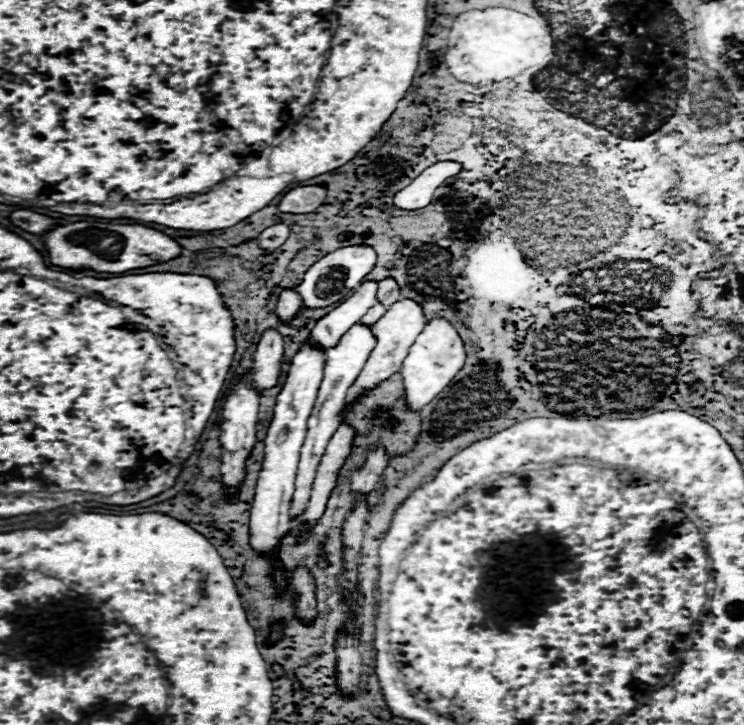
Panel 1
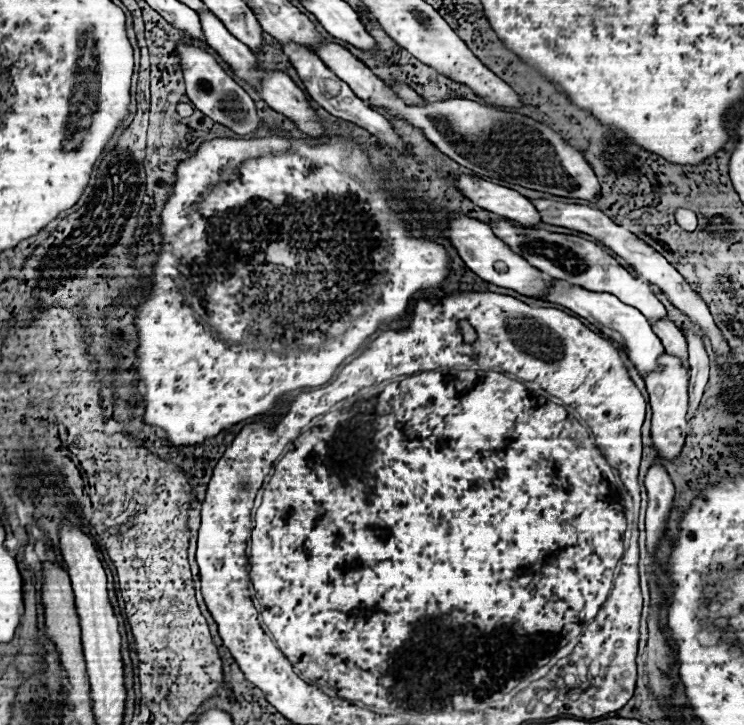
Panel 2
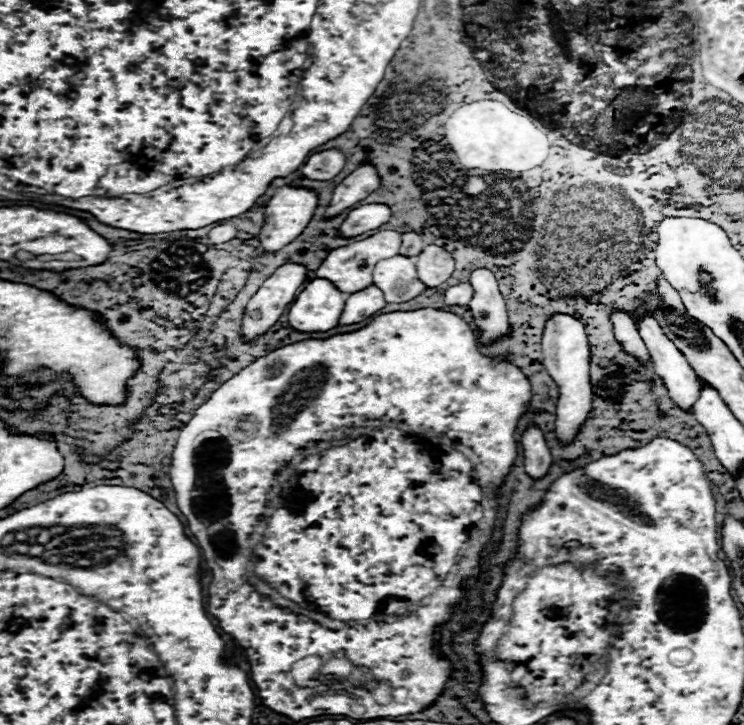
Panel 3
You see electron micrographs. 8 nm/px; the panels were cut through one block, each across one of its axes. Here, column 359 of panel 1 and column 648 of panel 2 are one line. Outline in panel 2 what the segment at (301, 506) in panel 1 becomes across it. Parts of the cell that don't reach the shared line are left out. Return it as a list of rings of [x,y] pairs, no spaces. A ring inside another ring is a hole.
[[[562,280],[554,282],[554,286],[550,288],[550,294],[546,294],[546,300],[570,308],[578,316],[582,316],[588,322],[592,322],[606,338],[610,338],[616,344],[620,344],[620,348],[628,354],[630,362],[636,366],[636,370],[638,370],[638,374],[642,378],[646,374],[650,374],[650,372],[660,372],[662,370],[662,364],[658,362],[658,358],[662,356],[664,346],[662,346],[660,338],[652,332],[650,322],[636,308],[622,304],[612,294],[606,294],[606,292],[588,292],[588,290],[580,288],[580,286],[572,286],[572,284],[566,284]]]

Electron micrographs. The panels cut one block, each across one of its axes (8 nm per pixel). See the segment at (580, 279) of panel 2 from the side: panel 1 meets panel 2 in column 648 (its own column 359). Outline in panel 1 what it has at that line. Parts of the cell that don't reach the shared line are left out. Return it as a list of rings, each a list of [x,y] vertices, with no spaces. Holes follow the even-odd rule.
[[[362,282],[346,302],[340,302],[314,326],[310,342],[320,346],[324,352],[334,348],[342,334],[346,334],[346,330],[350,330],[350,326],[354,326],[354,322],[358,322],[370,306],[374,306],[376,290],[376,282]]]

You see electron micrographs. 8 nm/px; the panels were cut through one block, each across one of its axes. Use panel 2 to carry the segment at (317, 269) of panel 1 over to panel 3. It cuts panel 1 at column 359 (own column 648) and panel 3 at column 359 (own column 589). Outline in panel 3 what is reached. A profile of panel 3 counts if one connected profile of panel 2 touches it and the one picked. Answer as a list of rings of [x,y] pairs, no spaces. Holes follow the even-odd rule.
[[[378,202],[362,204],[362,206],[348,212],[348,216],[344,218],[344,222],[340,226],[340,232],[348,238],[358,236],[358,234],[380,228],[390,218],[392,218],[392,210],[386,204],[378,204]]]

